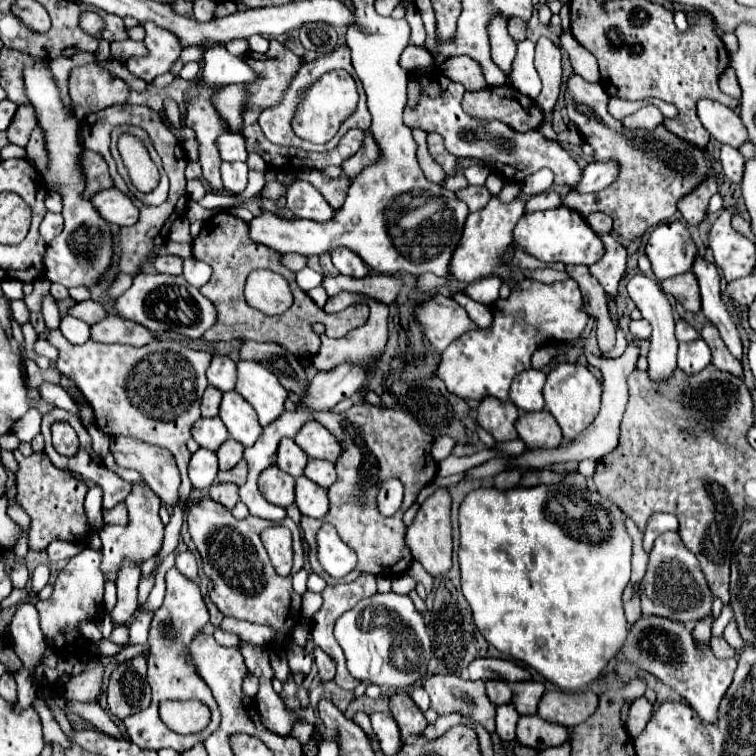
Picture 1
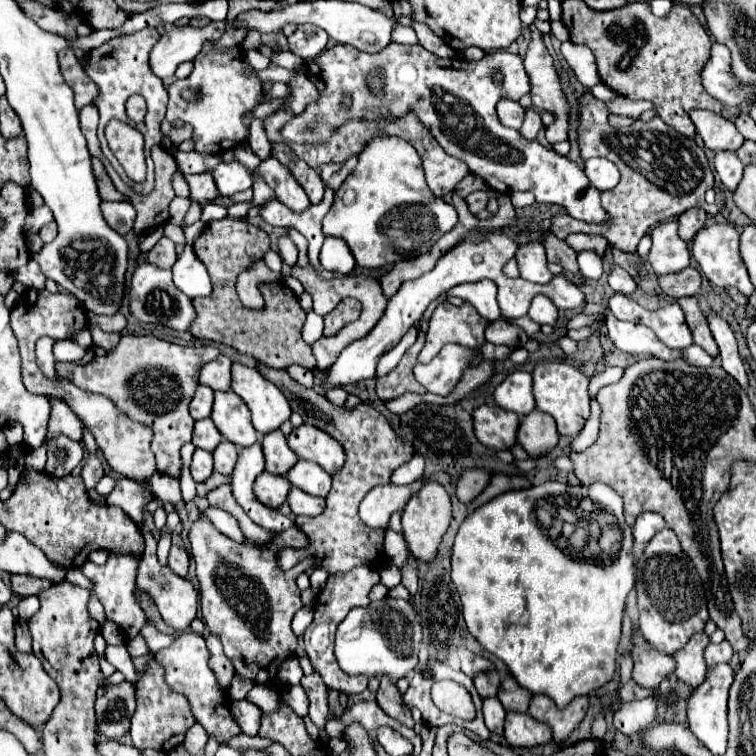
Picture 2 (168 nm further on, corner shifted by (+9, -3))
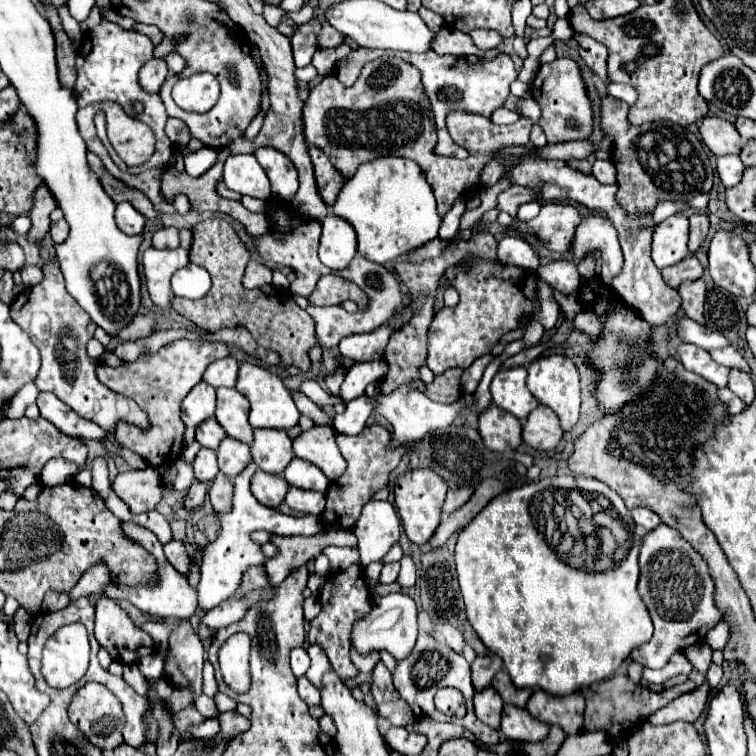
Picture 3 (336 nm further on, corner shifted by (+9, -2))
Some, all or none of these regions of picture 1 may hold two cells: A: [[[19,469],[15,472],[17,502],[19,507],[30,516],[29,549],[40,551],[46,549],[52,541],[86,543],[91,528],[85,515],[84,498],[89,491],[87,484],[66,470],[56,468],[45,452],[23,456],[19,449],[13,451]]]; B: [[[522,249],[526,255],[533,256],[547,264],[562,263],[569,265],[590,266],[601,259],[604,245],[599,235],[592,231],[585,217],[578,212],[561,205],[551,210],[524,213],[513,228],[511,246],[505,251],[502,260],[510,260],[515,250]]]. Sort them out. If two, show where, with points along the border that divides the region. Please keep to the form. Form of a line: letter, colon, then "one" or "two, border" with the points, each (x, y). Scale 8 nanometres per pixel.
A: one
B: one

